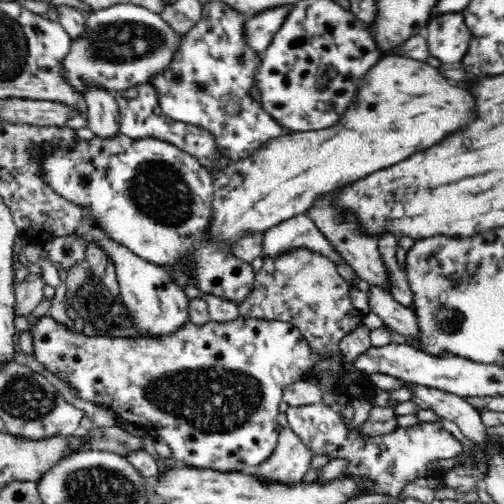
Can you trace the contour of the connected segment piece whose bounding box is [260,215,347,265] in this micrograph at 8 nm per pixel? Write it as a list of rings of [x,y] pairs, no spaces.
[[[303,215],[289,218],[266,230],[262,236],[260,256],[264,260],[273,260],[298,247],[318,251],[336,265],[347,263],[342,255],[329,244],[316,223]]]

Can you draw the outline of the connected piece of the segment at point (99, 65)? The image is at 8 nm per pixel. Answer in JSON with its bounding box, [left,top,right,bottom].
[60,3,183,96]

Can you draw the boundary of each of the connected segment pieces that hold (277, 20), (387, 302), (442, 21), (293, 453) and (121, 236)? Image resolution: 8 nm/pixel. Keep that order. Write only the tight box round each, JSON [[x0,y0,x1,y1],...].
[[244,6,290,54],[369,285,420,342],[424,13,471,64],[253,426,312,483],[37,133,255,303]]

